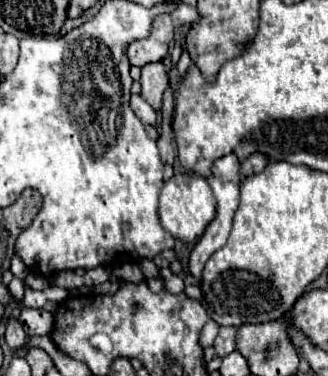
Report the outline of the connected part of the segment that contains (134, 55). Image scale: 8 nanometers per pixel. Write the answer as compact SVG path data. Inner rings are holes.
M157 16L153 20L153 30L147 38L135 40L127 48L127 56L131 66L145 66L149 62L161 62L169 50L169 44L173 40L173 24L171 16Z

